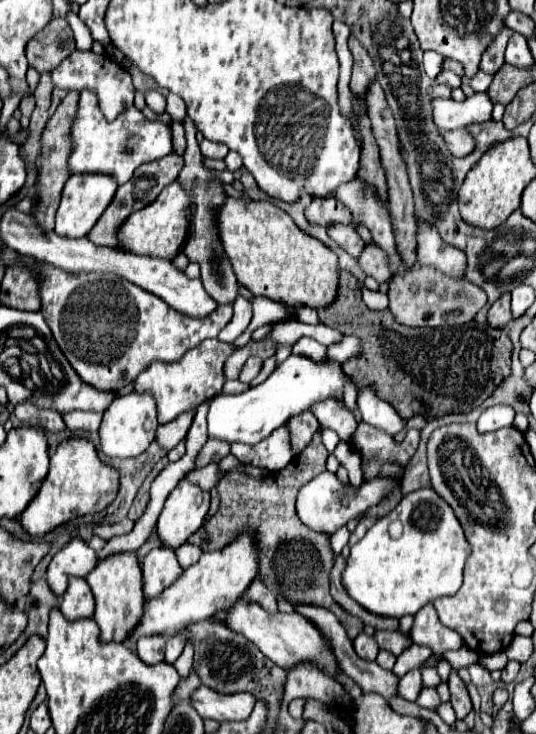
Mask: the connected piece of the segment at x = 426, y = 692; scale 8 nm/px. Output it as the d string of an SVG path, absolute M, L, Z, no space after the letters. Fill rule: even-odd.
M423 686L415 702L417 702L419 706L429 708L429 710L433 710L433 712L435 712L435 710L437 710L437 706L441 704L441 698L439 698L439 694L437 694L437 690L435 690L435 688L427 688L427 686Z

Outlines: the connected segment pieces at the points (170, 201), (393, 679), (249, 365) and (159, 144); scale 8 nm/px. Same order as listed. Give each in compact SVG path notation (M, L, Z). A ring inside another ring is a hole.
M177 182L165 186L165 190L157 196L155 202L149 206L133 212L119 228L117 228L117 240L121 242L121 250L139 254L139 256L151 256L151 258L163 258L163 260L173 260L187 234L187 224L189 224L189 198L185 198L185 192Z
M295 606L295 610L297 610L299 614L305 614L307 618L313 618L313 622L317 622L317 626L321 626L323 634L329 634L329 642L333 642L333 652L337 654L337 662L339 662L341 670L343 670L349 678L353 678L365 694L375 692L375 694L383 696L385 700L391 700L391 698L395 698L395 696L397 696L399 678L397 678L391 670L383 670L377 662L361 660L361 658L357 656L357 652L353 650L353 642L349 640L349 636L347 636L347 632L345 632L345 628L337 622L337 618L335 618L331 612L327 612L327 610L325 610L325 608L321 608L321 606Z
M247 360L247 362L245 362L245 366L243 366L243 370L241 370L239 380L241 380L241 382L245 382L245 384L249 384L249 382L259 374L261 364L263 364L263 360Z
M83 90L79 96L75 120L71 126L71 142L71 174L107 174L113 176L117 184L125 184L141 164L163 158L171 152L171 132L163 122L147 120L135 106L125 110L125 114L113 122L107 122L97 106L97 96L89 90Z

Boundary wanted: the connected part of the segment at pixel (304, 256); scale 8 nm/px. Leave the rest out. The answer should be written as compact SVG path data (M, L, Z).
M227 194L227 200L217 212L217 228L235 276L249 292L271 300L281 298L293 308L301 304L317 308L333 302L339 278L337 254L321 240L305 234L287 212L269 200L257 202Z

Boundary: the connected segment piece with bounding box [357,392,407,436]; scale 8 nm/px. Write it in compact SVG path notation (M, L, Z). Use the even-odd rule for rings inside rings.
M359 392L359 412L363 416L363 420L391 436L399 434L407 422L399 416L397 410L393 410L393 406L381 398L377 398L377 394L371 392Z

